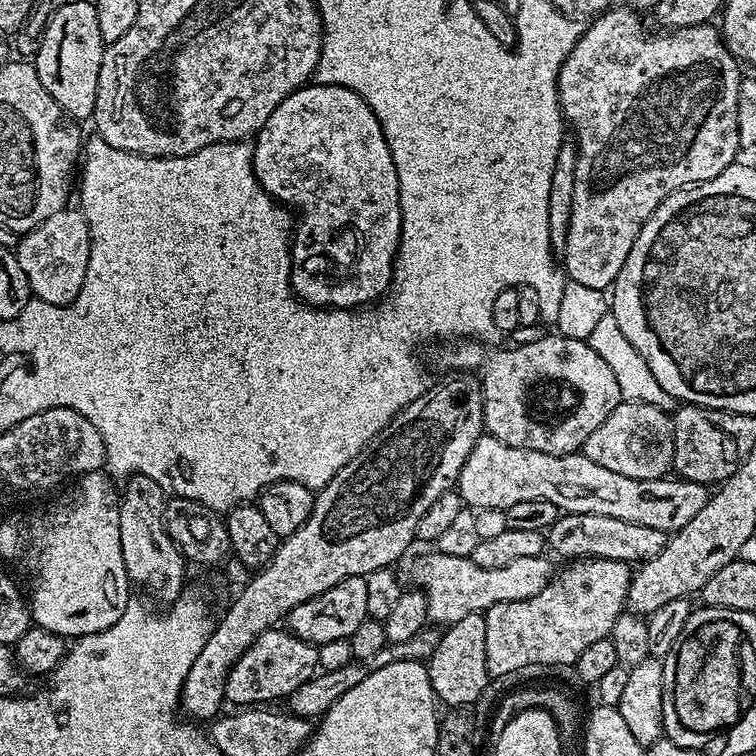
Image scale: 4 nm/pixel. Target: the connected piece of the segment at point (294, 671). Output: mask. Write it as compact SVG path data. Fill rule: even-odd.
M269 630L263 632L255 642L242 654L240 661L234 666L230 678L226 682L226 700L232 706L264 706L267 700L280 700L292 695L298 686L317 675L320 663L316 653L317 645L299 640L287 630Z

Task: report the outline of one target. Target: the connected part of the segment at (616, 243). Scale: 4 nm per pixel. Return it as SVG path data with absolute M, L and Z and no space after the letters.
M613 6L599 13L589 23L593 24L589 28L587 25L583 29L580 40L566 58L566 62L556 79L560 95L560 110L564 114L565 121L570 125L571 131L572 128L576 131L574 139L577 148L573 210L570 213L569 236L562 253L562 267L569 281L603 290L611 289L642 230L642 226L651 218L659 204L680 189L687 188L689 185L706 183L716 175L722 174L737 159L736 152L741 151L740 139L738 138L738 86L742 79L742 71L740 72L741 65L736 57L732 55L728 45L724 43L721 29L719 27L712 28L713 25L707 23L686 26L685 28L673 28L660 34L664 36L647 36L644 33L644 24L640 21L641 13L629 8Z

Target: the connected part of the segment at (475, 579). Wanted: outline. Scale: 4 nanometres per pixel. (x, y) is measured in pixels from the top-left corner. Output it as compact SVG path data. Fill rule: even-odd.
M435 550L429 552L429 556L416 568L416 580L421 584L417 585L428 597L428 619L436 626L453 624L466 618L466 614L485 613L490 606L494 606L498 602L518 602L526 598L534 598L534 594L541 592L551 582L554 575L554 567L552 568L551 562L544 554L530 558L514 558L514 562L497 563L496 568L484 568L488 566L467 556L451 556Z

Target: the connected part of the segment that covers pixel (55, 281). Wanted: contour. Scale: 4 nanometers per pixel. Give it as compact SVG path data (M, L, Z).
M65 206L58 214L50 214L46 222L23 233L14 251L29 279L31 295L47 304L72 304L82 290L82 282L86 282L91 245L90 226L84 213L72 206Z

